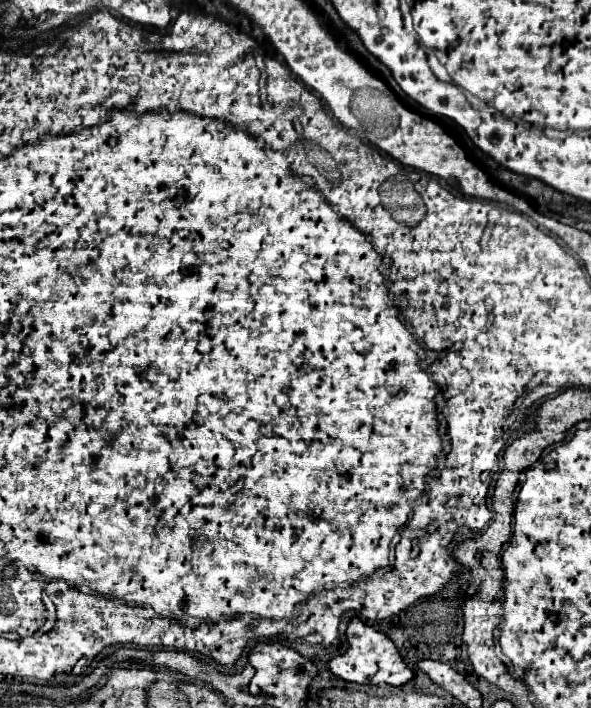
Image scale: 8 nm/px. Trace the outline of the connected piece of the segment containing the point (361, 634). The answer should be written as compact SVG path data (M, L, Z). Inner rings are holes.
M356 616L350 618L350 622L348 622L346 642L348 642L348 648L328 662L328 670L334 676L348 680L348 682L360 682L360 684L386 682L386 684L392 684L392 686L400 686L400 684L406 684L408 680L412 680L414 672L404 664L396 646L392 644L392 640L386 634L378 632L376 628L364 624Z

